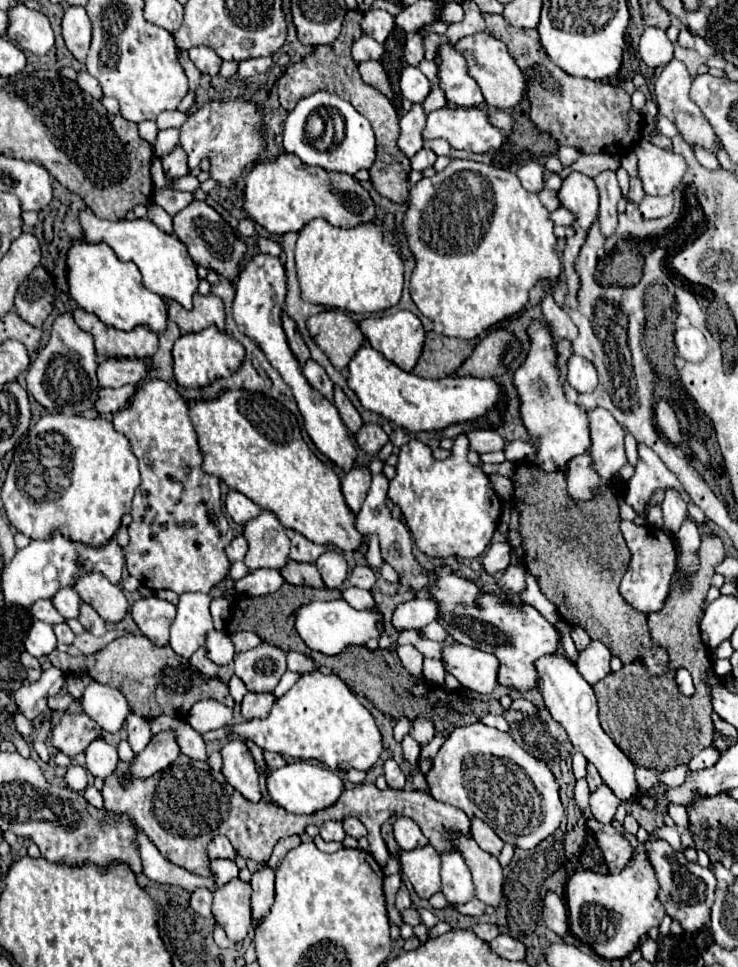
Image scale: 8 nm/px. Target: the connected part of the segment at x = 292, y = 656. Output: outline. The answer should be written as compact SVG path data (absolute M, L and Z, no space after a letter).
M289 652L287 654L287 668L289 672L297 672L297 674L309 674L309 672L315 672L317 670L317 664L303 656L301 652Z

